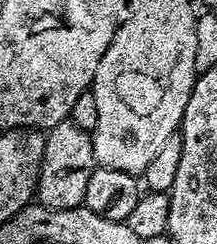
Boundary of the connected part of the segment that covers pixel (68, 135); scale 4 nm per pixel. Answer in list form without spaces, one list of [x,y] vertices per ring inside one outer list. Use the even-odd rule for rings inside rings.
[[[69,119],[47,130],[46,136],[48,142],[40,164],[40,178],[36,184],[39,204],[55,209],[83,205],[92,172],[98,168],[92,133],[80,127],[73,119]]]

